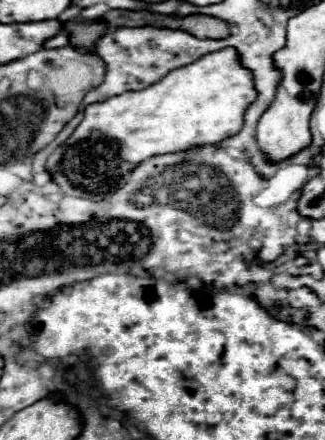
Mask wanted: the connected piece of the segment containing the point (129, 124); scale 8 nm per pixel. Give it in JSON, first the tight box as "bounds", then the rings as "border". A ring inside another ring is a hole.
{"bounds":[47,48,257,200],"border":[[[223,48],[219,52],[211,52],[195,60],[193,64],[171,70],[165,78],[143,90],[125,92],[87,106],[85,118],[77,126],[77,130],[69,136],[69,140],[65,140],[65,144],[61,144],[49,156],[47,170],[67,196],[99,200],[107,196],[107,192],[115,192],[123,188],[127,182],[127,174],[139,162],[151,156],[191,150],[195,146],[217,144],[237,134],[243,126],[245,110],[251,106],[251,102],[255,102],[255,98],[257,98],[257,90],[253,82],[253,72],[241,64],[239,52],[235,48]]]}

